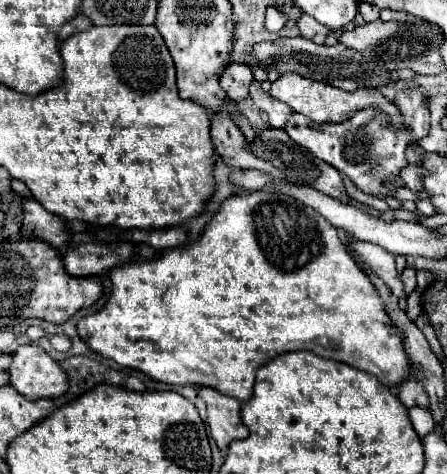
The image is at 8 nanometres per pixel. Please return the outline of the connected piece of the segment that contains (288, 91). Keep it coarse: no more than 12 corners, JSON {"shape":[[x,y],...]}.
{"shape":[[284,73],[268,93],[316,123],[340,123],[378,107],[400,111],[376,89],[342,91]]}

